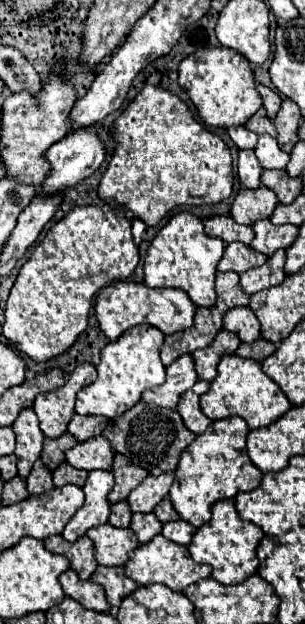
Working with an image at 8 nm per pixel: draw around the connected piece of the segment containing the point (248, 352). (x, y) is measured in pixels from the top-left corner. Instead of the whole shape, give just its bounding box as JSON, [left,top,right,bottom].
[236,338,276,362]

